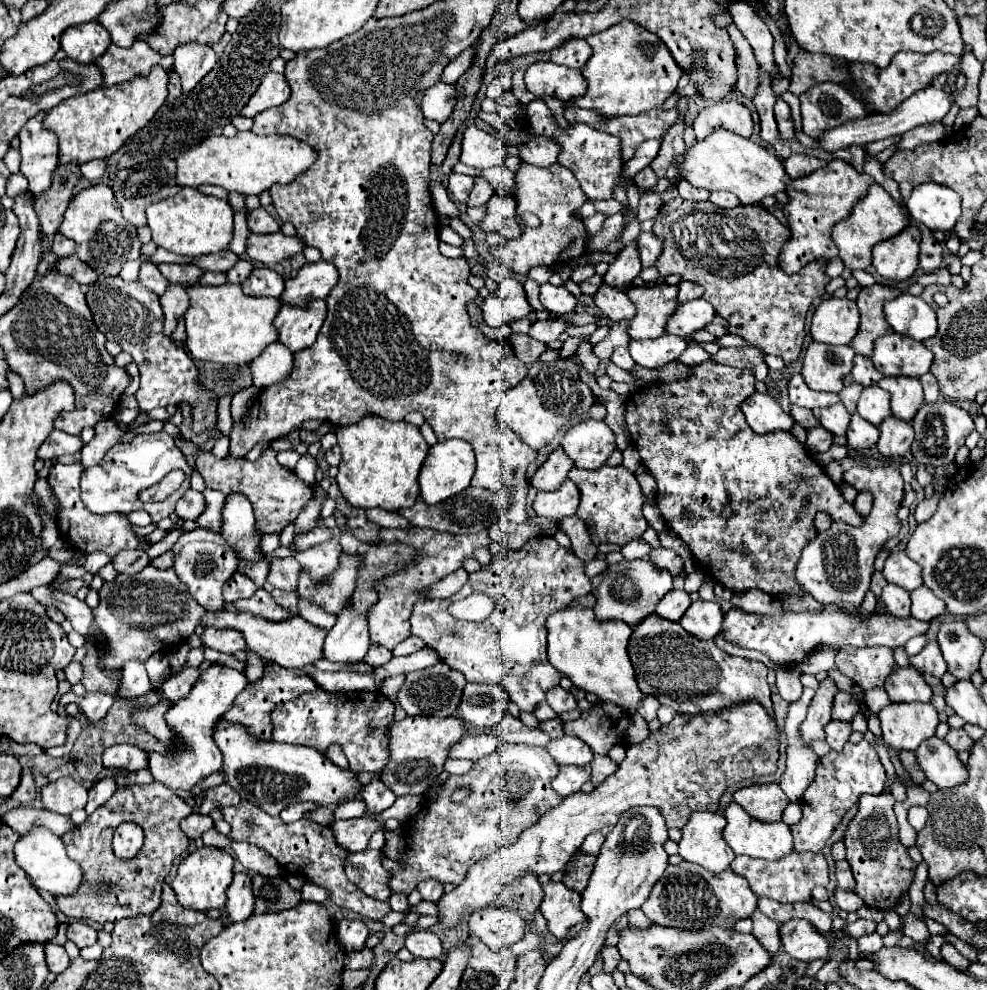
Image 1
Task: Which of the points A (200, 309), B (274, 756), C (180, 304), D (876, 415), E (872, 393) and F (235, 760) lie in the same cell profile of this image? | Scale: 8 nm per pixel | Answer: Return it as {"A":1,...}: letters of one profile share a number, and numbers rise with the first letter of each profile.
{"A":1,"B":2,"C":3,"D":4,"E":4,"F":2}

